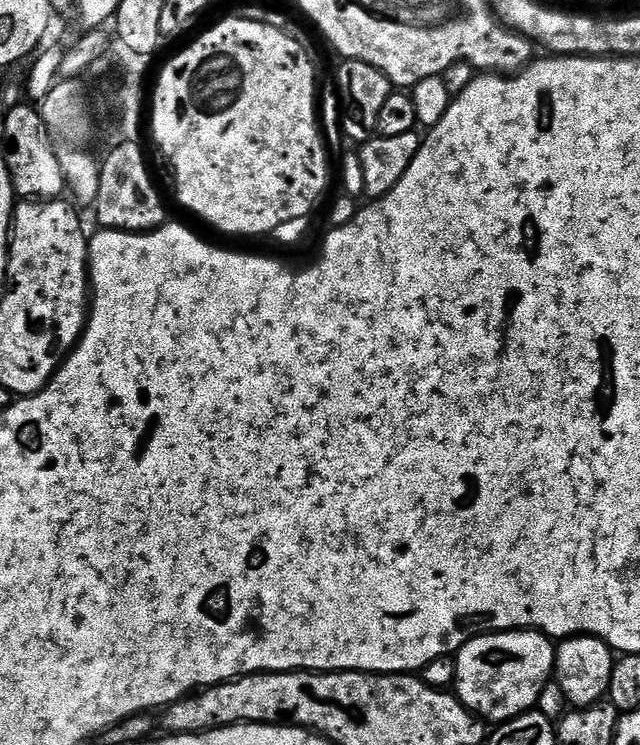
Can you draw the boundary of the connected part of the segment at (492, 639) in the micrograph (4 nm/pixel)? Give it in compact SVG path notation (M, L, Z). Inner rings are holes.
M535 630L489 632L473 636L455 653L454 659L454 694L460 703L485 722L503 722L539 705L542 690L554 676L556 644Z

